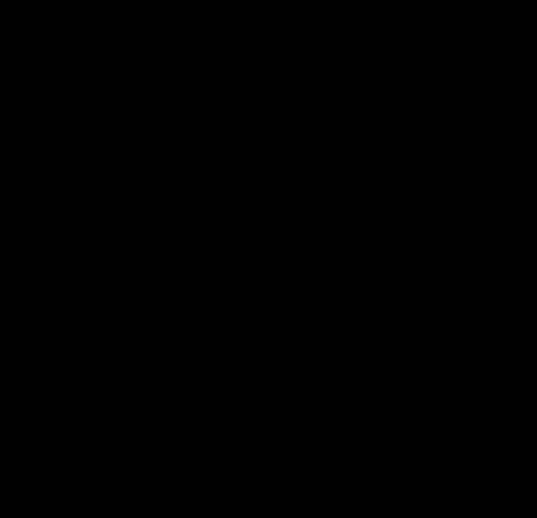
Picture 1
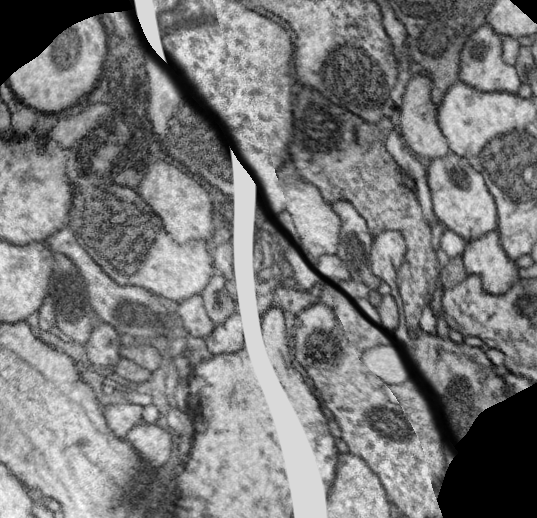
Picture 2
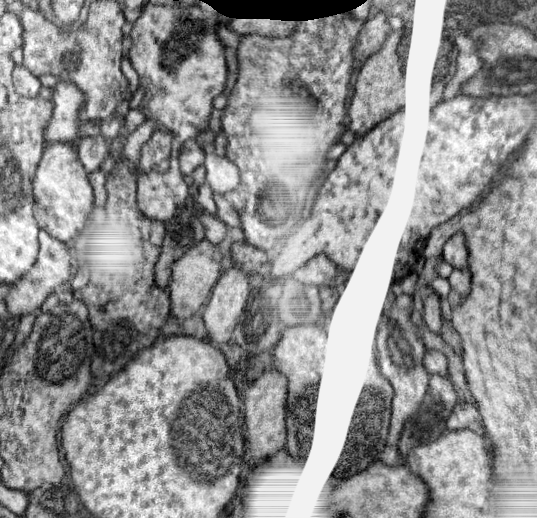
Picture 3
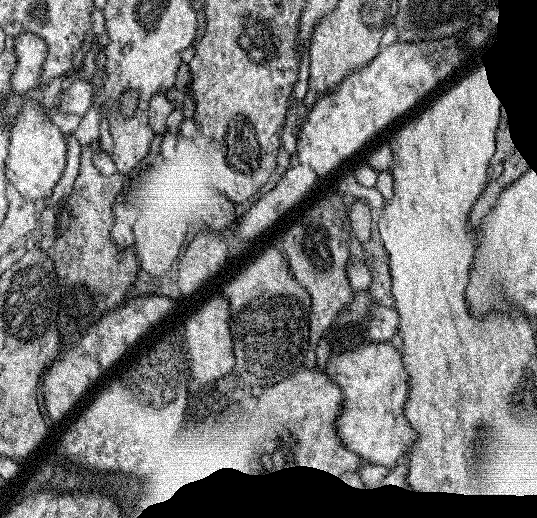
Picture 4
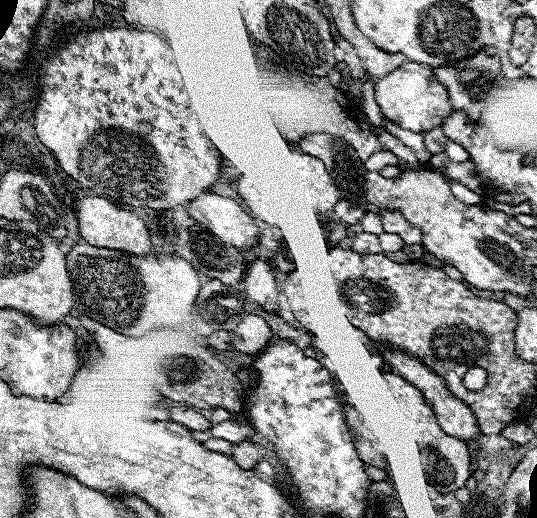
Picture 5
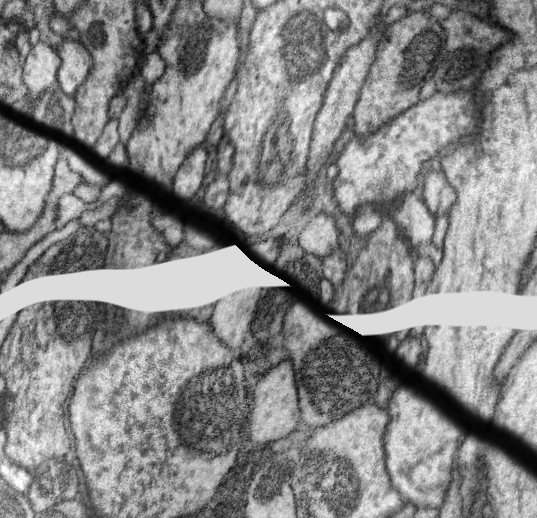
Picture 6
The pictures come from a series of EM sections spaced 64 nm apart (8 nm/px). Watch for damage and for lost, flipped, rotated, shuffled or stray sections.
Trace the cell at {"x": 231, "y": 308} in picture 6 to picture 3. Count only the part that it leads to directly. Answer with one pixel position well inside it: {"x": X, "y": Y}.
{"x": 228, "y": 298}

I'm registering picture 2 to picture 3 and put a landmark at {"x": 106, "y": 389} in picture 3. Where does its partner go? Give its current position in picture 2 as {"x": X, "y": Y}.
{"x": 286, "y": 83}

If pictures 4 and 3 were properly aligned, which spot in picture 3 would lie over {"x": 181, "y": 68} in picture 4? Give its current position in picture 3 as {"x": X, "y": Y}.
{"x": 207, "y": 117}

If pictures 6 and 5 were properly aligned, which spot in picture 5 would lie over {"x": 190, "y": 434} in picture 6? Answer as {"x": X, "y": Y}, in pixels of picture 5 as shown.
{"x": 107, "y": 137}

